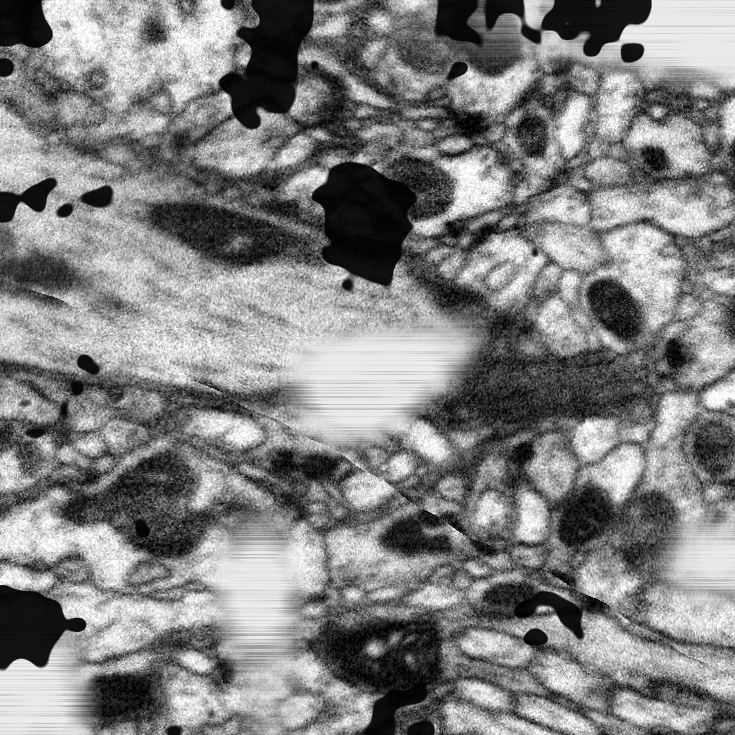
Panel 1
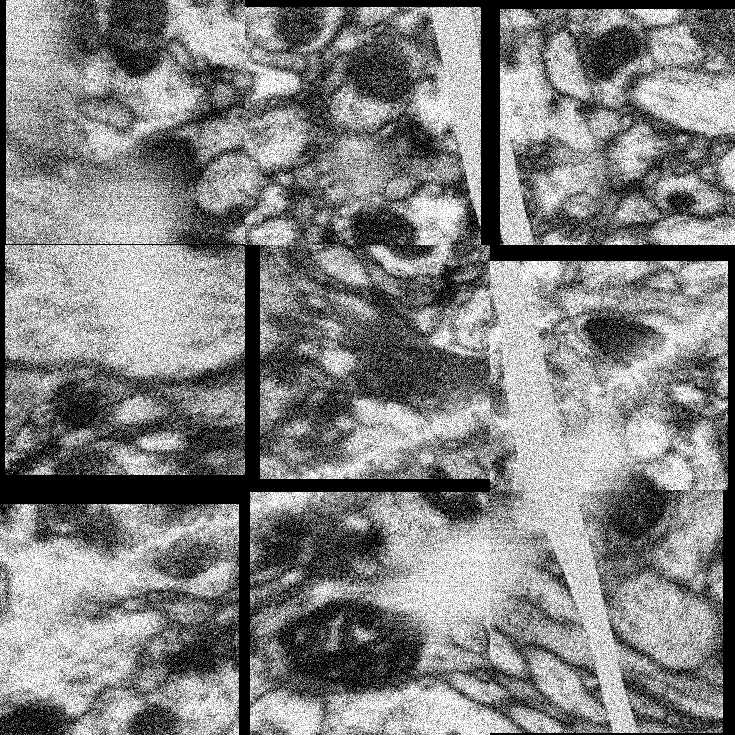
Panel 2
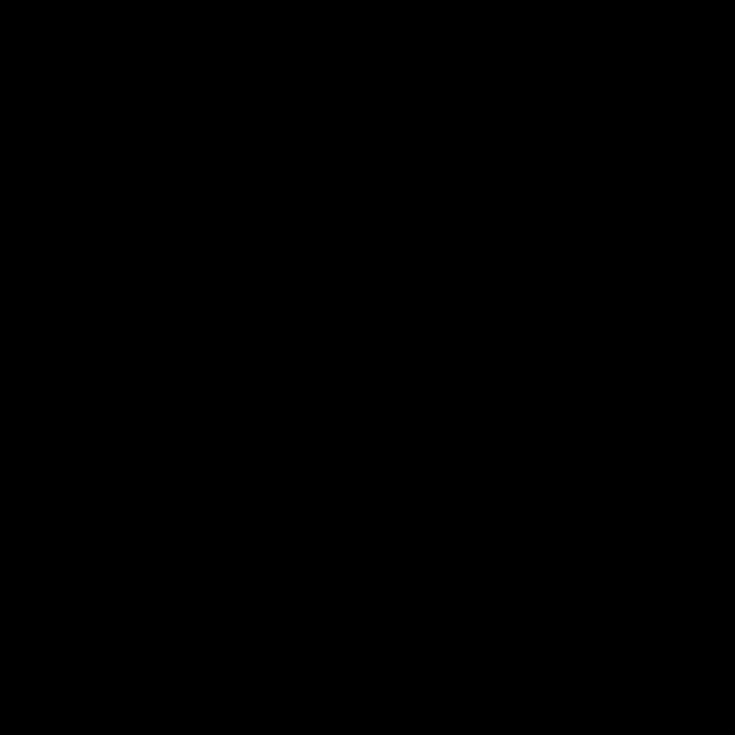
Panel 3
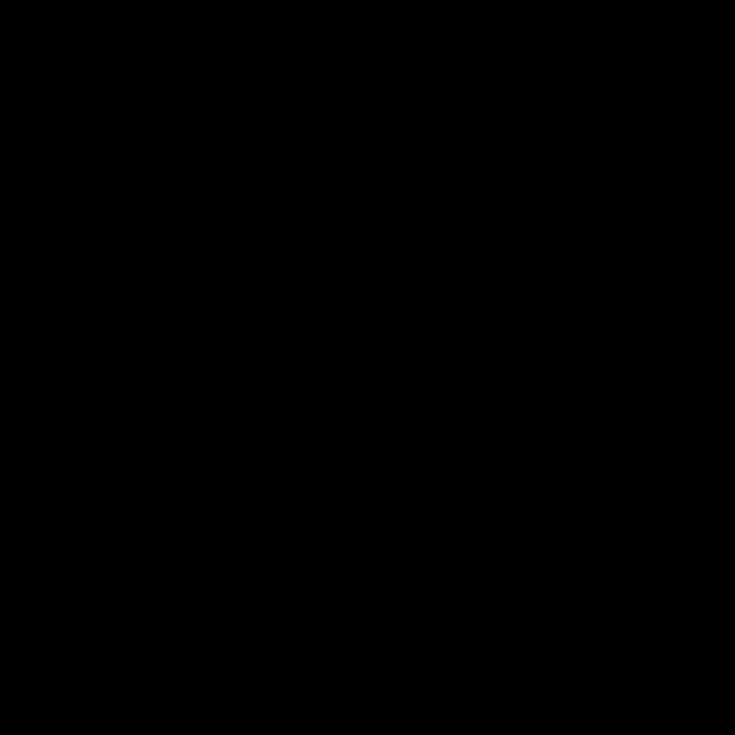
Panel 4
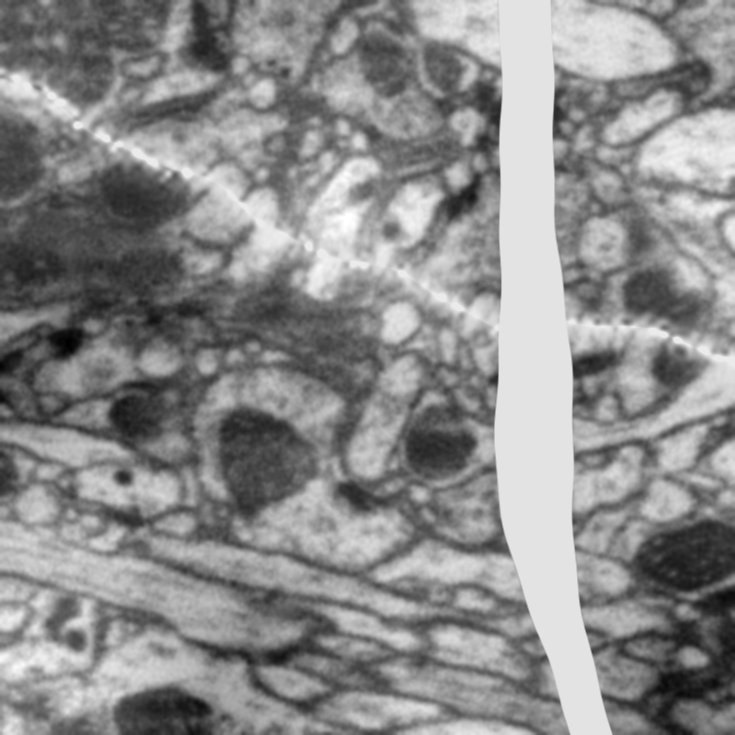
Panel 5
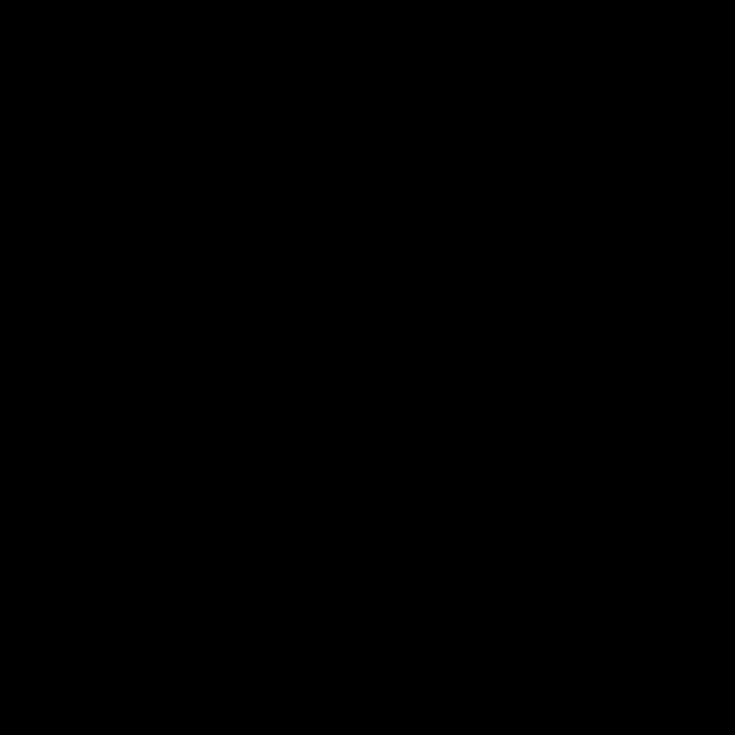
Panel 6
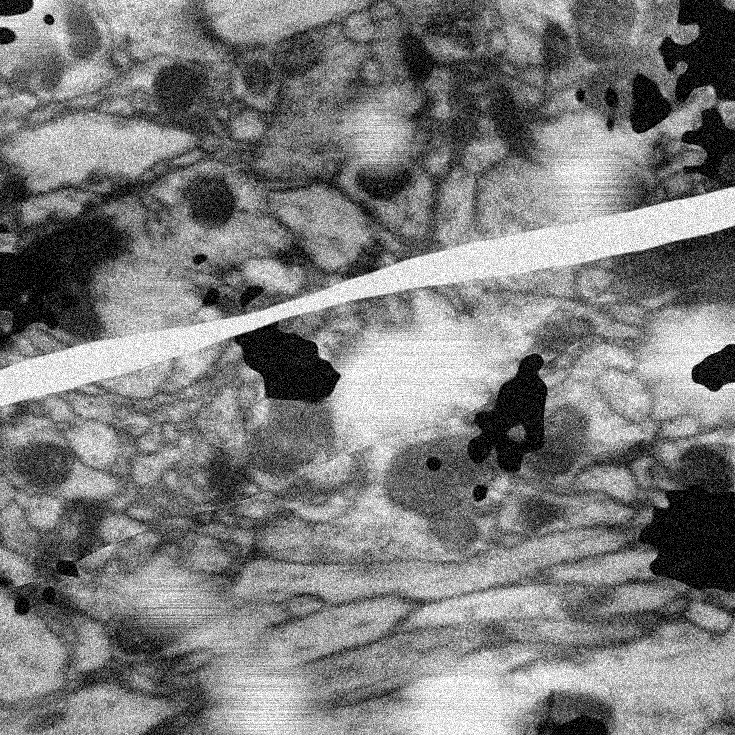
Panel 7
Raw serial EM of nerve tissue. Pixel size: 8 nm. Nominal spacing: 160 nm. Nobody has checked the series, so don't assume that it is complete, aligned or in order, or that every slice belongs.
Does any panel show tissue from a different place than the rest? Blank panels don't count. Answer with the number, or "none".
none

